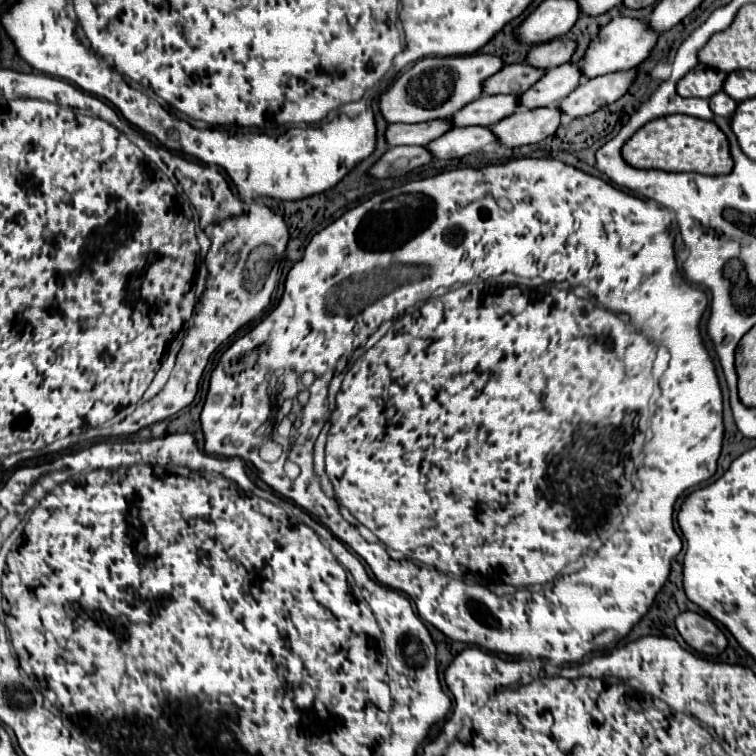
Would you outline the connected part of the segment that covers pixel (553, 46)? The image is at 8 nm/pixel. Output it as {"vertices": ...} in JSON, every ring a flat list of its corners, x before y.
{"vertices":[[558,38,548,44,534,46,530,50,526,62,532,66,540,66,544,70,550,70,552,66,568,62,572,58,574,50,576,50,576,42,572,42,570,38]]}

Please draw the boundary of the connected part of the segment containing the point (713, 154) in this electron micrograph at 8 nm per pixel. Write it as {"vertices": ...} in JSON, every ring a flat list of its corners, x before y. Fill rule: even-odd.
{"vertices":[[672,114,642,126,622,148,622,158,634,168,656,168,666,172,700,172,700,174,730,174,732,156,724,132,710,120]]}

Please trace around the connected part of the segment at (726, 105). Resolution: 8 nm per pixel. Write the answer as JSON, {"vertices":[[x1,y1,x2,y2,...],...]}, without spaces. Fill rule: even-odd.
{"vertices":[[718,92,710,98,710,106,712,106,712,112,716,116,724,116,724,118,730,118,734,112,736,112,736,102,726,94,726,92]]}

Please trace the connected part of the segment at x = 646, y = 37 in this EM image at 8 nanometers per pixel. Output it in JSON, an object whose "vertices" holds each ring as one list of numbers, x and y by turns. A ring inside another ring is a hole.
{"vertices":[[618,16,612,18,600,32,598,36,592,40,592,44,586,50,586,58,580,64,582,72,586,78,594,78,594,76,602,76,602,74,610,74,610,72,618,72,618,70,630,70,638,64,642,64,654,50,658,42,658,34,650,28,648,20,638,20,638,18,626,18,626,16]]}

